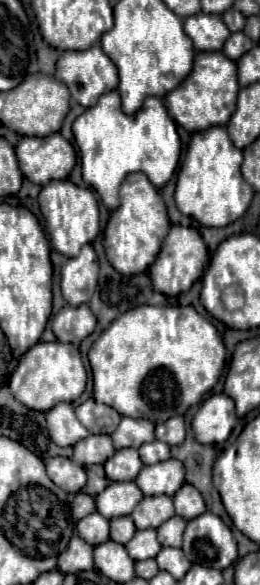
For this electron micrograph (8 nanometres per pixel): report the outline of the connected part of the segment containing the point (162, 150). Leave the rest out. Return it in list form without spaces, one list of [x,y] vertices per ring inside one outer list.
[[[106,92],[96,106],[76,118],[72,130],[80,150],[82,178],[100,194],[110,210],[116,210],[120,205],[119,190],[126,174],[144,172],[156,188],[162,188],[178,168],[180,138],[176,122],[168,116],[162,100],[156,96],[146,98],[146,108],[128,116],[120,108],[118,92]]]

